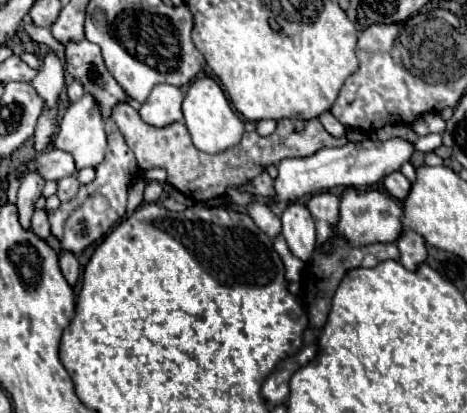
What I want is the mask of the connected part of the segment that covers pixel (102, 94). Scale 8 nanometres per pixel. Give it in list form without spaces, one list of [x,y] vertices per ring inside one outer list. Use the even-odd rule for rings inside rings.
[[[87,39],[67,43],[65,71],[73,79],[81,81],[87,93],[93,93],[105,119],[111,115],[111,107],[117,105],[117,101],[127,99],[121,85],[117,85],[117,81],[113,81],[111,73],[105,69],[99,45]]]

